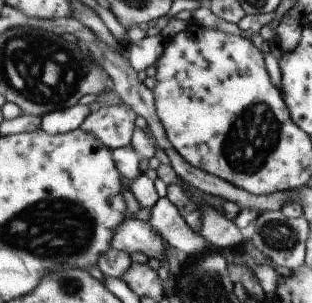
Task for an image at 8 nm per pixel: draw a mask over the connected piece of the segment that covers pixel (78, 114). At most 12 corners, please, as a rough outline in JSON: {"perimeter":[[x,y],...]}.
{"perimeter":[[75,105],[42,116],[42,130],[60,135],[80,128],[90,115]]}

